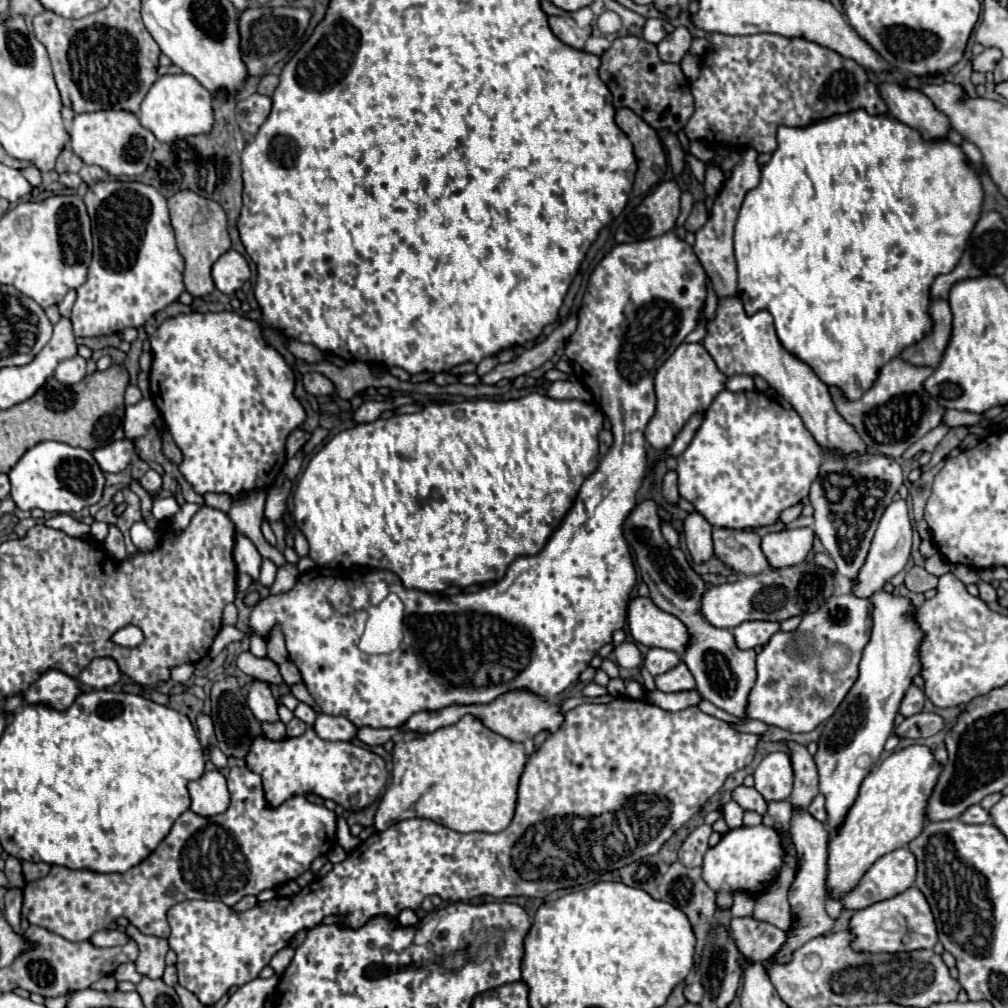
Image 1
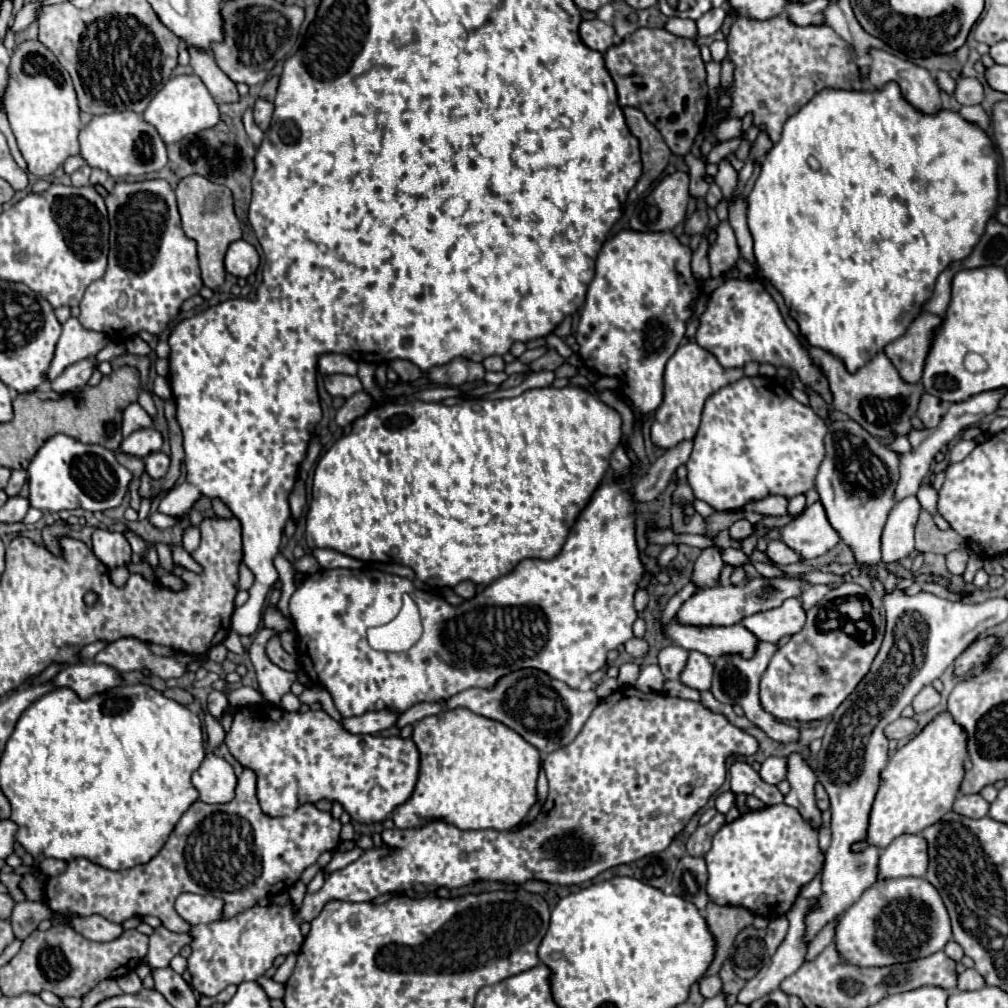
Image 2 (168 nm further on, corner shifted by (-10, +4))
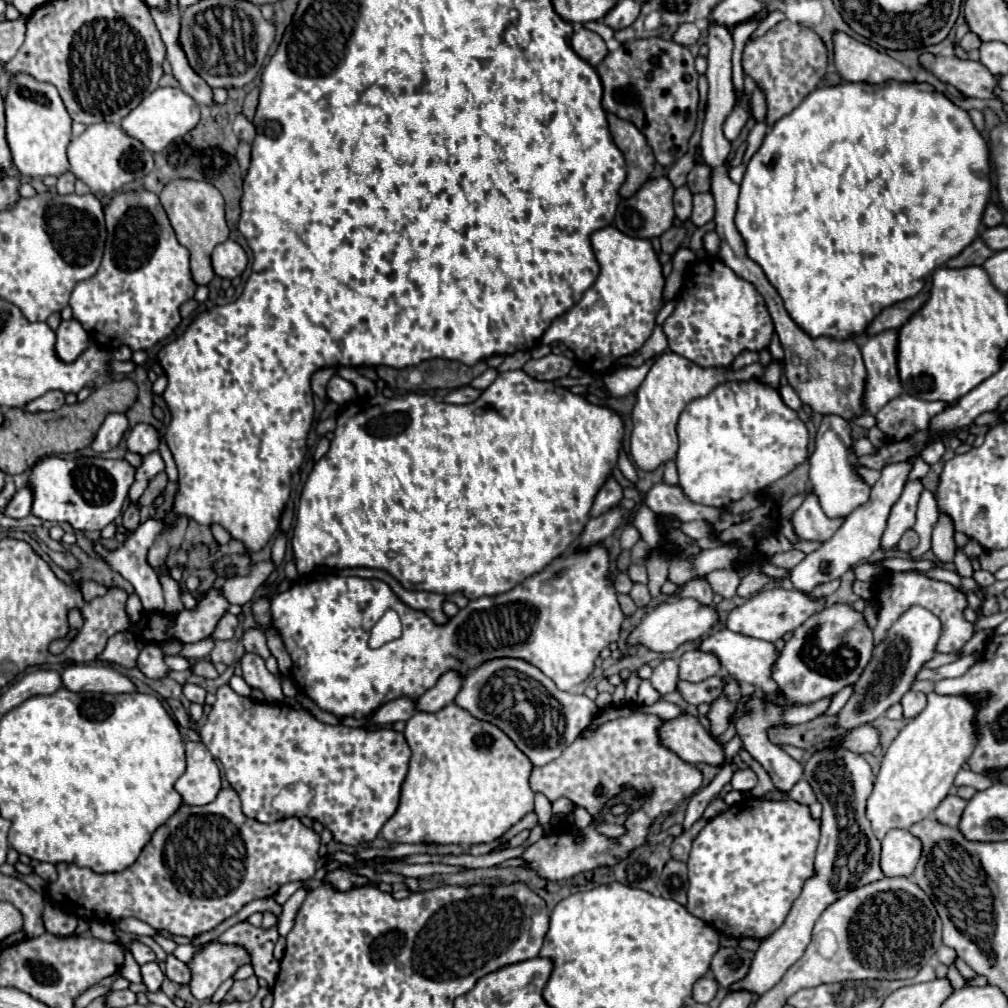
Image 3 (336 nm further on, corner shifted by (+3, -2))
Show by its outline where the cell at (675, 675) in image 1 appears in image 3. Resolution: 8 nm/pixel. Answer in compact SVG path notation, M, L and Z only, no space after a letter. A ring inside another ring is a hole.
M688 651L680 657L680 679L698 683L720 673L720 659L706 651Z

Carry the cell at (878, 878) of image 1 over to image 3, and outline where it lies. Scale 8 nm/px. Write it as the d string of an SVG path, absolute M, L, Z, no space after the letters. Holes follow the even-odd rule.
M888 831L882 839L882 871L886 877L910 877L920 859L922 843L910 831Z

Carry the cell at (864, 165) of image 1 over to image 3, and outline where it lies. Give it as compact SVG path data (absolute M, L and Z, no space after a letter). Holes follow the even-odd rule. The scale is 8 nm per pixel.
M886 81L886 83L882 83L882 85L874 85L874 87L872 87L874 91L864 91L864 89L866 89L866 87L860 85L860 83L840 83L840 85L832 85L832 87L818 87L818 89L814 89L810 95L806 95L804 101L802 101L792 113L788 113L788 115L784 115L782 119L778 119L778 121L772 125L772 129L766 133L766 137L764 137L760 149L758 149L758 151L754 153L754 157L750 159L750 163L748 163L748 167L746 167L746 173L744 173L744 179L742 179L742 183L740 183L740 199L738 199L738 211L736 211L736 229L740 231L740 235L742 235L744 243L746 243L748 257L750 257L752 261L756 261L756 263L762 267L762 271L764 271L766 277L768 277L768 281L778 289L780 297L784 299L784 307L786 307L786 311L790 313L790 317L792 317L792 319L796 321L796 325L802 327L810 337L822 337L822 335L826 335L826 337L832 337L832 339L850 339L852 335L862 333L864 327L868 327L868 323L870 323L884 307L890 307L890 305L894 305L894 303L898 303L898 301L904 301L904 299L910 299L910 297L918 295L918 293L922 291L924 283L926 283L926 277L932 273L932 269L942 267L948 259L952 259L954 255L958 255L964 247L968 247L968 245L978 237L978 233L980 233L980 229L982 229L982 213L984 213L984 207L986 207L986 203L988 203L988 197L990 197L990 177L988 177L988 173L990 173L990 161L988 161L988 145L986 145L986 141L982 139L982 135L976 131L976 127L974 127L974 123L972 123L968 111L964 111L962 107L954 105L944 93L936 91L930 83Z

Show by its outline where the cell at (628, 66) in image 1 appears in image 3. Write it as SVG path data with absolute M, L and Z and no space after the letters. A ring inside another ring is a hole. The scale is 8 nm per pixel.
M660 37L636 39L610 51L596 67L604 97L602 107L620 119L634 123L646 137L660 165L672 165L688 151L688 141L696 129L698 73L688 47Z

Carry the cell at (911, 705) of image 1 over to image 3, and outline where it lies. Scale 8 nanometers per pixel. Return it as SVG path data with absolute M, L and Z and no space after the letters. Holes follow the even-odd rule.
M908 691L900 703L904 707L904 719L912 719L926 707L926 695L920 691Z

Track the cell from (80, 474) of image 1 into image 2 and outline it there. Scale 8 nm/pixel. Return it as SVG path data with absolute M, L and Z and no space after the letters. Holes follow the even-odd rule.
M55 435L45 441L27 467L29 473L29 503L31 507L43 511L61 509L87 509L87 511L107 511L117 507L127 491L131 473L121 467L115 453L101 445L87 445L67 435Z

